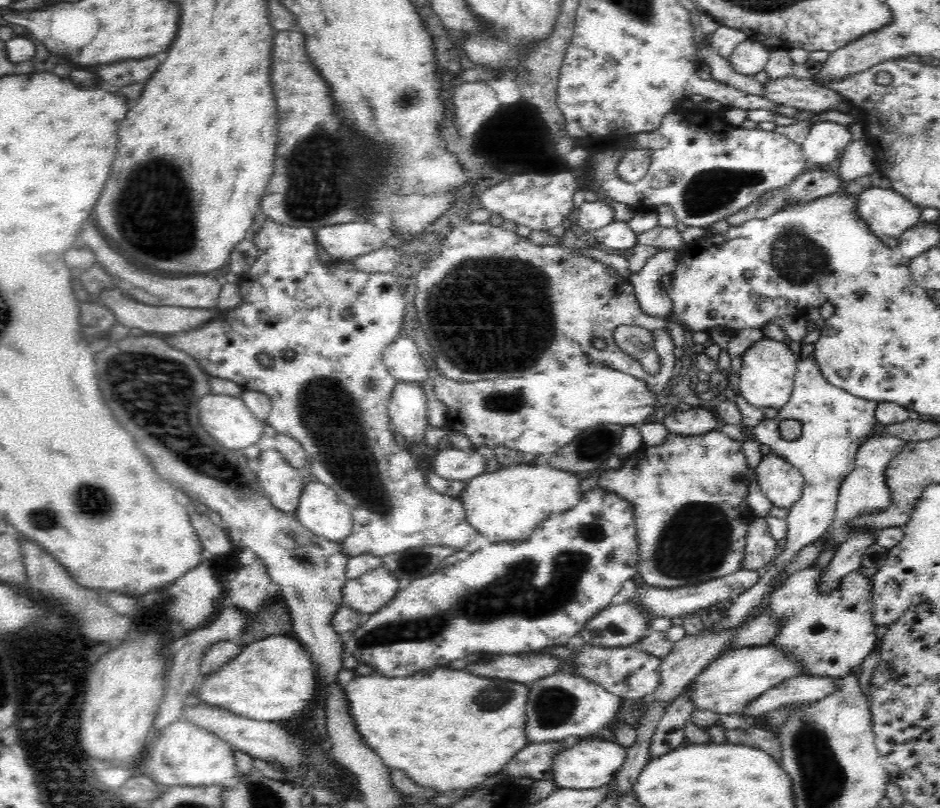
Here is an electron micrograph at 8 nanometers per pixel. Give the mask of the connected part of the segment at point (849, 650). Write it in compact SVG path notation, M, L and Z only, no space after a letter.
M814 565L803 568L803 570L790 574L771 592L766 600L767 606L770 607L776 619L784 619L784 626L778 628L778 636L772 640L772 645L792 655L804 667L804 675L840 678L853 671L858 671L860 664L868 658L868 654L878 647L876 626L872 618L872 577L856 570L840 580L840 586L834 592L820 594L817 586L822 572L824 569Z

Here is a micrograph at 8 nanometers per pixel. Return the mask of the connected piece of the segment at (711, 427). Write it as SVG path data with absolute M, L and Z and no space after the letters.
M692 407L692 410L676 410L663 420L669 434L689 436L711 431L721 431L724 423L713 410Z

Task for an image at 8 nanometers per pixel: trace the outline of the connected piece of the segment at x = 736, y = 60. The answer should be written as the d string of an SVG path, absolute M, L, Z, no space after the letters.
M746 38L734 49L729 61L740 74L758 74L764 70L770 59L769 50L770 48L758 38Z

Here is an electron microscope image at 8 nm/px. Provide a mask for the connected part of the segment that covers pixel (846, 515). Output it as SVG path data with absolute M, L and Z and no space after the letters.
M876 435L870 437L858 447L855 456L855 468L842 480L838 491L833 523L822 538L828 542L826 548L837 548L840 544L846 542L846 538L854 536L854 534L867 532L877 536L879 530L874 527L850 527L846 522L850 522L850 520L854 520L854 518L858 518L862 514L868 514L868 512L884 512L892 504L892 495L890 495L890 491L886 487L885 472L890 460L898 456L900 449L906 443L896 436Z

